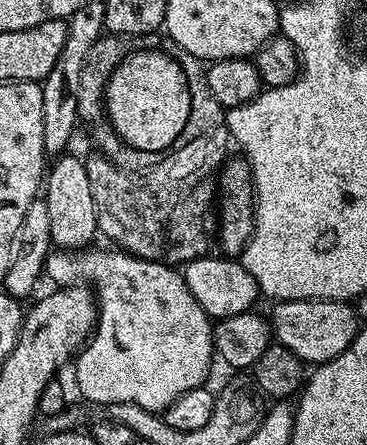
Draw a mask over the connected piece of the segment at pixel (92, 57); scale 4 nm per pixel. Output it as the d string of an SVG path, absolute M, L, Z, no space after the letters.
M105 34L100 36L97 42L94 42L93 49L86 56L86 63L82 68L81 81L78 86L78 118L84 123L90 122L91 128L96 131L93 134L93 145L95 148L106 150L106 154L110 158L114 158L118 164L122 162L124 168L132 168L136 166L138 169L156 166L162 162L162 158L166 155L165 151L148 151L146 153L138 151L136 148L129 147L120 136L114 132L112 124L109 122L104 106L105 87L110 77L113 76L114 70L123 62L130 51L129 39L124 36L113 36Z

